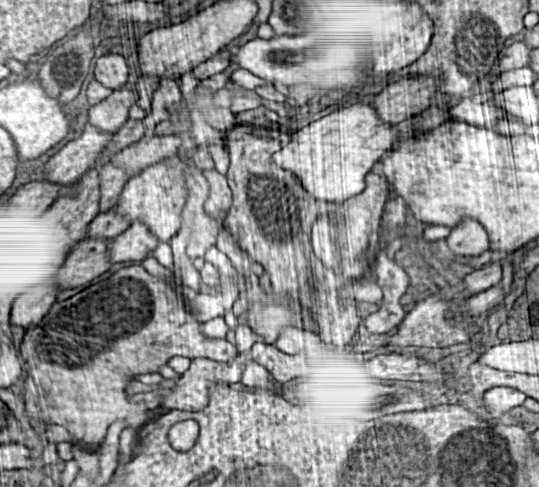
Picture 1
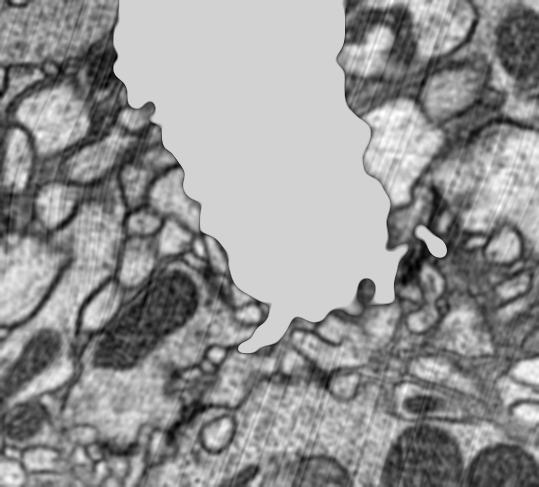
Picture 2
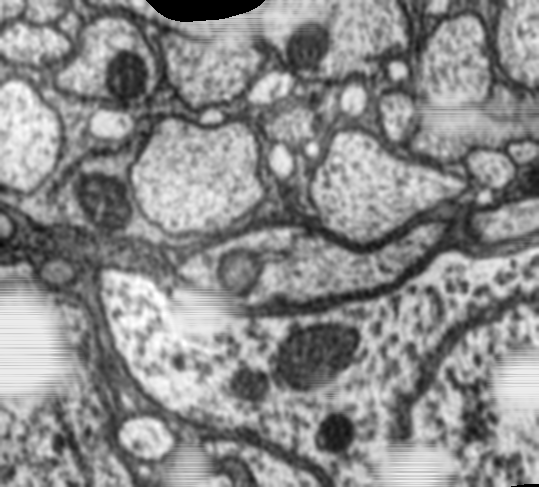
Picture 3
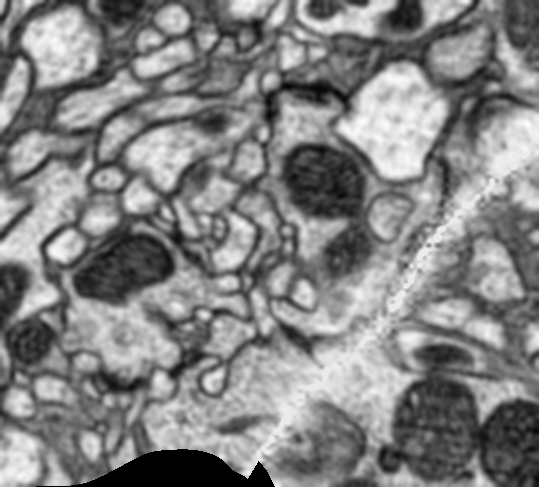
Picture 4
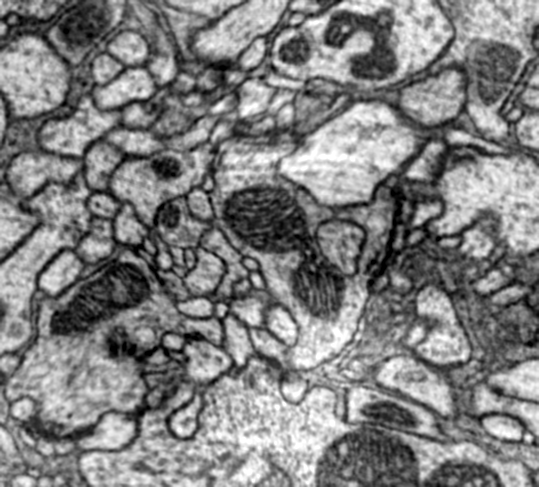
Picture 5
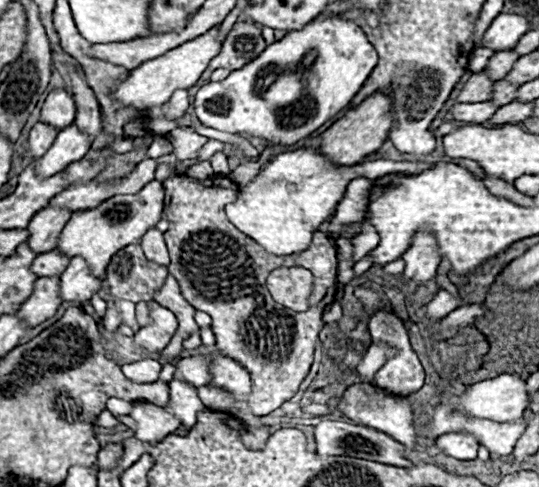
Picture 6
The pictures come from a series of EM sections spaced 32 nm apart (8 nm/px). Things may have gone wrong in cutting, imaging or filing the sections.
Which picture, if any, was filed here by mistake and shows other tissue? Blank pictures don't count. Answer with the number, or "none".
3

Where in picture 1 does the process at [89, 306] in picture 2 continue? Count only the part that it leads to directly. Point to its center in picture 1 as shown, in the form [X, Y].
[30, 307]

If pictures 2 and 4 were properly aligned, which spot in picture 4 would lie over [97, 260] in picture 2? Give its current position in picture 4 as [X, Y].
[54, 210]

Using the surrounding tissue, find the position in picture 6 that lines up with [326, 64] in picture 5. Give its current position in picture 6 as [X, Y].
[251, 117]

